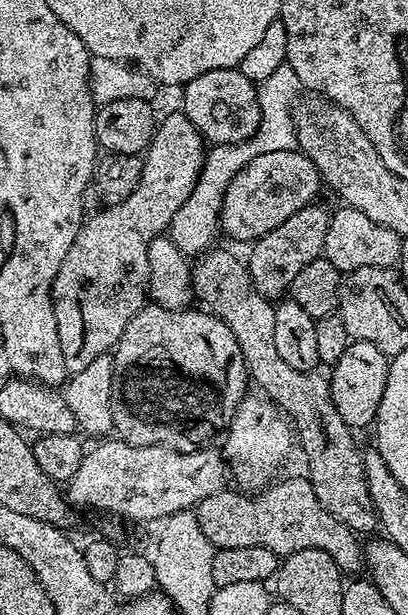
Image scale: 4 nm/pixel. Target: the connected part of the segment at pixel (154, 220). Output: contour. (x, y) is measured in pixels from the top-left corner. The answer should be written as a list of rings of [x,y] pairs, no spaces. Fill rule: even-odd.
[[[175,111],[158,122],[155,137],[143,160],[143,174],[140,183],[124,202],[108,205],[92,212],[77,231],[73,247],[69,247],[61,262],[61,271],[53,279],[51,298],[55,304],[57,336],[61,339],[61,355],[65,355],[68,374],[89,367],[93,359],[111,353],[118,345],[129,319],[143,308],[148,296],[149,283],[149,242],[168,232],[173,215],[189,199],[193,187],[203,170],[205,142],[197,127],[182,111]]]

